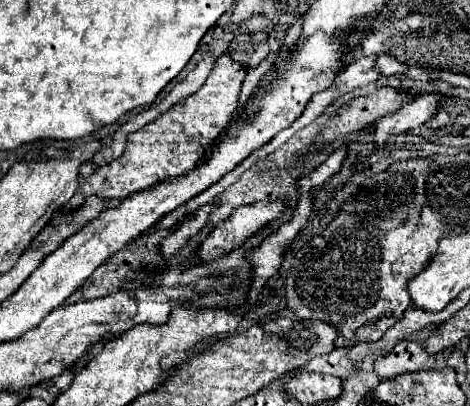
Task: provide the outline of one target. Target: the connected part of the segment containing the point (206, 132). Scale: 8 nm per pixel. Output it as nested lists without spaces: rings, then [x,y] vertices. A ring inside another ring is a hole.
[[[219,56],[213,72],[195,94],[173,104],[155,122],[129,134],[125,152],[117,160],[99,166],[89,178],[79,176],[79,188],[73,194],[73,198],[65,204],[65,210],[81,206],[87,196],[127,198],[157,182],[183,176],[189,170],[193,170],[197,162],[203,158],[205,150],[215,142],[215,138],[219,138],[219,134],[229,124],[231,114],[237,108],[237,96],[245,74],[245,66],[231,60],[229,56]]]

